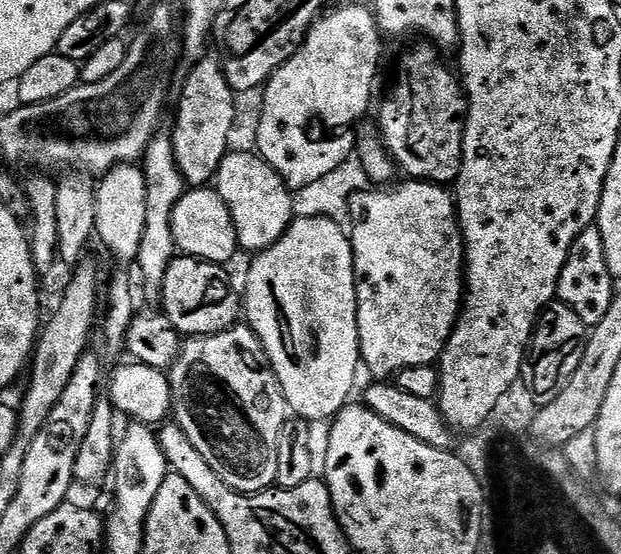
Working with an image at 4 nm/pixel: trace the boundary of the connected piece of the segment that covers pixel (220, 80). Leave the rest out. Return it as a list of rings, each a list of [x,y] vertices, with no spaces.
[[[205,55],[190,69],[180,89],[180,110],[176,113],[176,126],[170,130],[170,136],[185,182],[192,187],[204,187],[215,178],[222,159],[230,152],[227,140],[237,121],[238,94],[228,80],[221,58],[219,61],[212,55]]]

